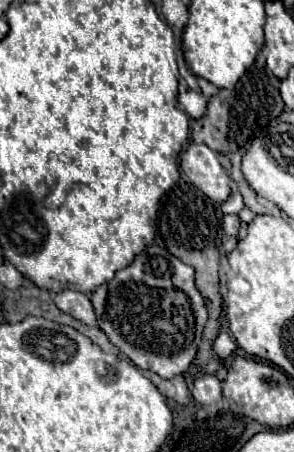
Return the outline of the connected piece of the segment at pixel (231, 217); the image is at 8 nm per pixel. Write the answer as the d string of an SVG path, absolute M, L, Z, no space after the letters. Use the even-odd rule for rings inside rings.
M225 214L223 216L223 228L227 234L237 234L241 228L241 220L237 214Z

